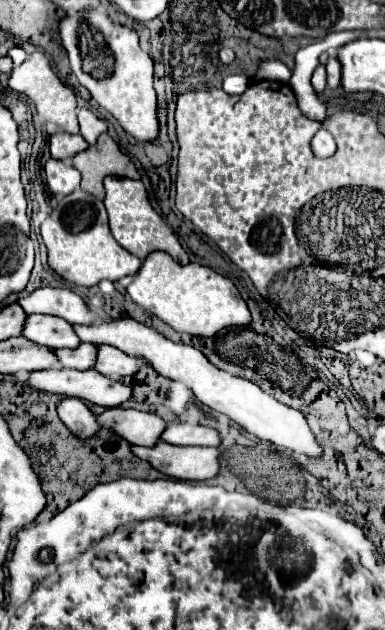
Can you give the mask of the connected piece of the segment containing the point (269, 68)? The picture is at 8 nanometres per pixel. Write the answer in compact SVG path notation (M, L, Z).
M264 60L260 66L258 66L258 72L256 72L256 80L280 80L280 82L288 82L292 76L292 72L280 62L280 60Z

